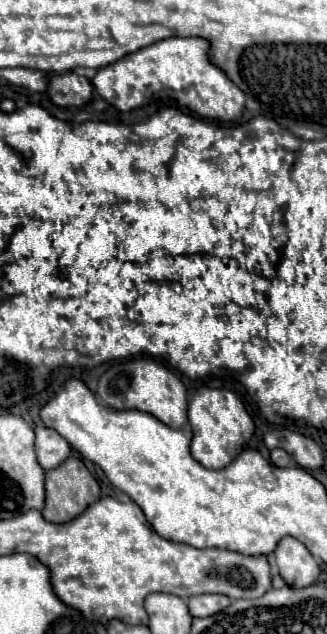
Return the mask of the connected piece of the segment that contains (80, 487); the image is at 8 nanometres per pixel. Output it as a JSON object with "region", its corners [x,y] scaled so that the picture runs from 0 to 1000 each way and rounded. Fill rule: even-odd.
{"region":[[[214,719],[177,738],[141,744],[141,798],[128,804],[128,814],[147,823],[196,826],[196,823],[214,823],[220,817],[239,817],[300,785],[306,785],[306,767],[294,754],[269,744],[269,738],[245,722]]]}

